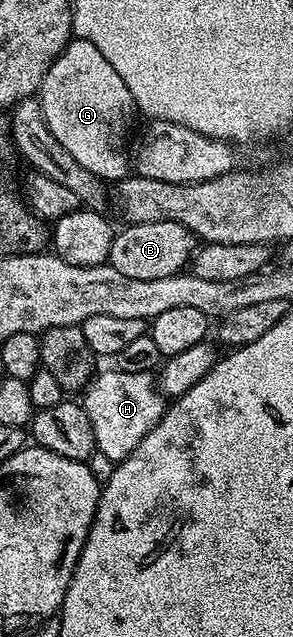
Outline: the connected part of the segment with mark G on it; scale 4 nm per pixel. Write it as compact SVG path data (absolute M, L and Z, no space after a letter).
M74 37L65 45L65 51L55 59L51 68L47 68L47 76L43 80L39 91L43 116L47 120L47 128L51 128L51 136L87 168L87 172L94 174L102 180L120 180L131 170L131 142L129 146L129 129L133 126L133 114L135 115L135 103L127 84L107 64L107 56L91 44L91 40Z

